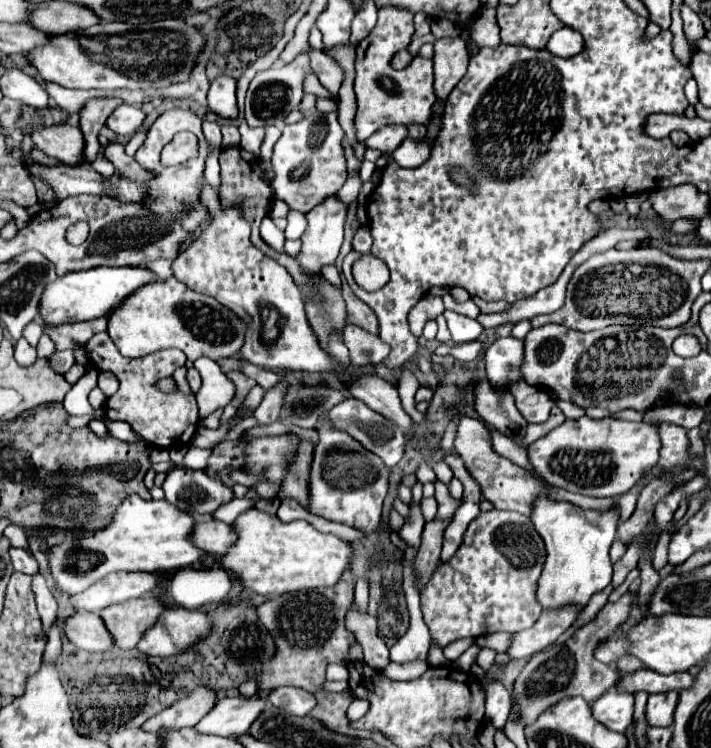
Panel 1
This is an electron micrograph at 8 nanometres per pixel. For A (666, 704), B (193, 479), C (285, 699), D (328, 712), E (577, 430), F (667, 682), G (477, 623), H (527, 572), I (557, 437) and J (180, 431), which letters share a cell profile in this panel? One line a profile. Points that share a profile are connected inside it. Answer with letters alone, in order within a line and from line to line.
A
B
C
D
E I
F
G H
J

